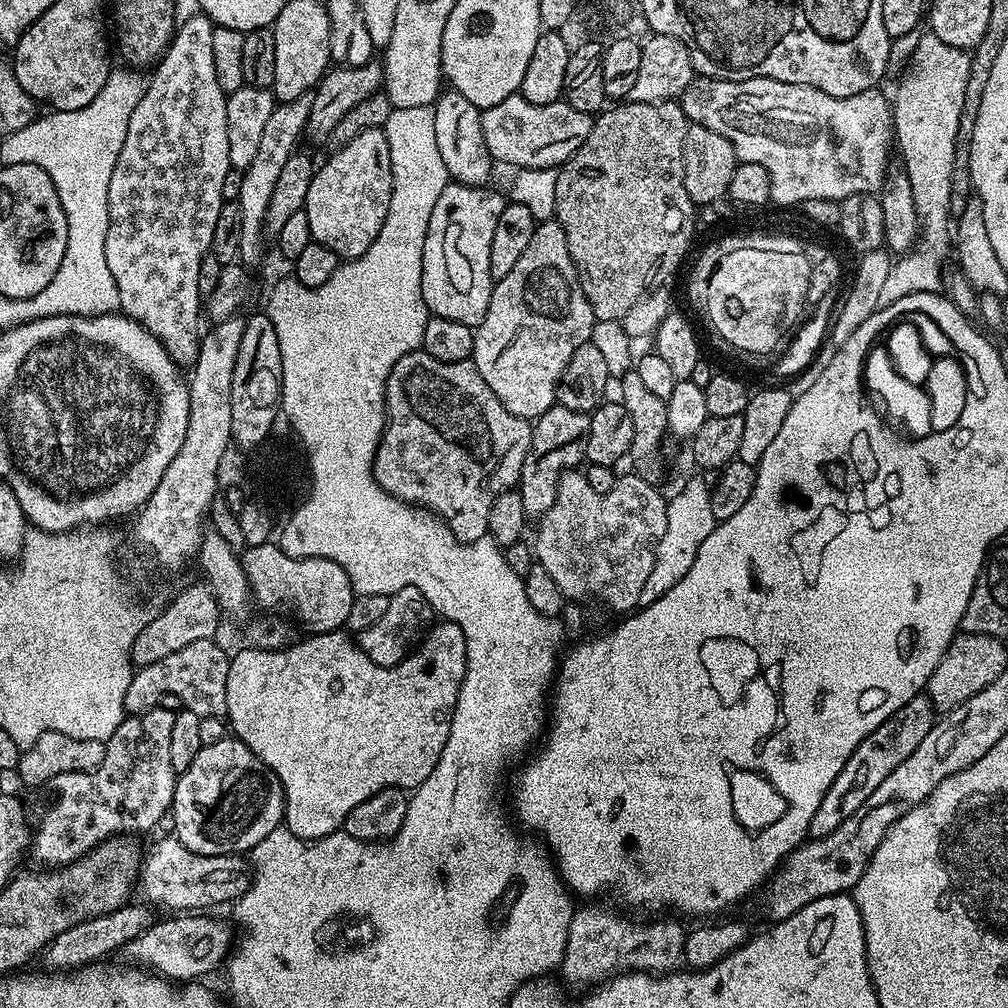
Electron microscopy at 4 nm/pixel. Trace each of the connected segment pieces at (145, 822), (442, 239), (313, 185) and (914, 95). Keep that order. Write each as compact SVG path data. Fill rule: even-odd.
M159 706L145 712L125 715L118 730L110 734L104 745L102 762L93 772L64 772L56 777L54 787L60 791L60 797L45 810L40 825L37 828L35 825L30 836L30 856L40 863L37 865L48 870L65 868L113 838L136 834L132 832L150 831L163 816L165 819L169 815L178 775L174 765L170 763L170 733L175 717L173 709Z
M450 182L446 186L446 190L442 190L438 203L434 205L434 214L430 214L430 222L426 230L426 246L422 250L422 298L426 302L431 315L450 318L450 322L462 322L467 328L471 329L475 329L476 325L482 322L482 318L486 318L486 310L490 306L490 294L492 293L492 285L494 283L490 274L490 242L494 238L494 225L498 223L498 214L502 214L505 203L505 197L500 197L492 189L492 186L475 188L469 184Z
M383 127L362 130L352 141L337 147L333 156L312 174L302 211L310 222L313 241L330 249L341 261L357 260L378 238L390 210L392 167L390 146Z
M925 34L912 52L912 69L904 76L892 104L894 144L904 159L902 171L910 180L914 206L920 220L919 239L911 251L893 263L882 285L880 301L886 306L907 296L936 294L944 288L944 255L950 252L950 182L954 174L954 146L958 138L958 118L966 98L971 55L958 46L948 46L942 38Z

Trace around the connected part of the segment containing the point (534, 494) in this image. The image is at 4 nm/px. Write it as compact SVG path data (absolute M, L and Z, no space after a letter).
M558 403L546 410L546 414L536 417L532 424L532 445L526 454L526 462L522 464L518 485L525 517L542 517L546 510L550 510L550 506L554 506L561 476L566 470L579 469L585 463L584 447L589 430L589 413L568 410L566 406Z

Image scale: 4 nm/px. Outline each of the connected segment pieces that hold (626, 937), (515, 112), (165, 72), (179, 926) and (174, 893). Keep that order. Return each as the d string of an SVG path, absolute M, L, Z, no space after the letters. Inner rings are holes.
M580 908L572 914L562 961L562 973L568 984L599 986L617 974L646 972L667 974L681 963L685 950L686 928L676 920L657 924L635 924L608 908Z
M522 95L506 98L506 102L498 102L498 106L483 109L480 121L482 122L482 138L486 138L486 150L492 155L497 165L513 164L513 169L522 168L554 168L559 169L576 153L578 146L586 142L586 134L590 134L593 117L582 110L574 110L574 106L565 104L563 99L550 102L546 106L538 106L526 102Z
M196 13L179 23L173 33L172 41L167 51L155 65L156 73L147 81L142 102L134 106L134 114L130 114L130 126L126 126L126 142L122 142L122 154L114 162L114 170L110 174L108 187L108 209L110 210L110 226L106 230L106 266L110 266L110 274L114 274L114 282L118 286L120 299L119 311L132 320L137 320L150 334L154 334L162 342L170 358L178 366L191 366L196 362L200 349L196 327L202 320L202 293L198 290L198 266L202 266L202 258L209 255L211 239L219 211L225 200L222 196L222 186L228 171L232 170L230 162L230 138L226 138L226 102L228 97L218 86L218 78L214 74L214 36L215 28L212 20L204 13Z
M180 914L177 920L157 919L138 938L134 938L123 948L133 965L143 966L155 975L173 982L196 982L207 972L227 961L234 947L234 928L231 923L223 924L212 914ZM232 928L233 936L232 936Z
M175 835L164 836L152 849L147 849L140 866L139 891L144 891L143 898L149 905L161 904L164 908L180 908L176 910L212 910L215 904L228 904L239 900L250 883L250 864L243 855L207 856L194 854Z

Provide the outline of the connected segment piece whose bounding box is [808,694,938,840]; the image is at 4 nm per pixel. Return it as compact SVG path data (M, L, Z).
M924 694L910 698L902 710L894 710L894 714L890 714L890 718L886 718L878 730L870 733L858 746L858 750L854 750L854 754L850 754L846 766L842 766L842 774L838 774L830 790L826 790L826 798L822 798L822 806L818 806L818 814L814 814L808 827L808 836L813 840L821 840L826 834L838 830L846 818L857 815L866 798L870 798L870 794L874 794L874 790L878 790L878 786L882 786L882 782L902 762L906 762L910 754L914 754L922 738L930 734L937 719L936 709Z

